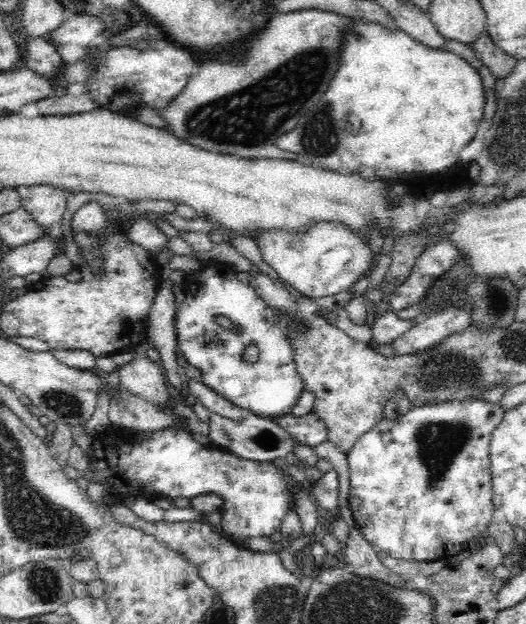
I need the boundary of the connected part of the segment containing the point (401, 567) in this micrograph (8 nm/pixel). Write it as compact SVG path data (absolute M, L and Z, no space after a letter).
M377 550L380 560L389 570L400 574L411 585L423 585L427 578L439 572L442 568L449 566L447 559L441 560L397 560Z

